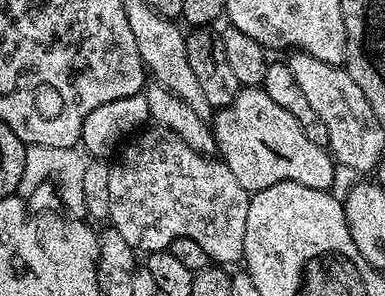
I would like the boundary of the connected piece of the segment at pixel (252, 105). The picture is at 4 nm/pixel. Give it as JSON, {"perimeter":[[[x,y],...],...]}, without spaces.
{"perimeter":[[[263,87],[241,88],[228,106],[215,110],[210,126],[219,160],[234,171],[234,179],[242,183],[249,195],[283,181],[302,183],[315,189],[333,188],[332,180],[338,169],[329,150],[318,143],[310,143],[298,119],[294,119],[290,111],[278,107]]]}

